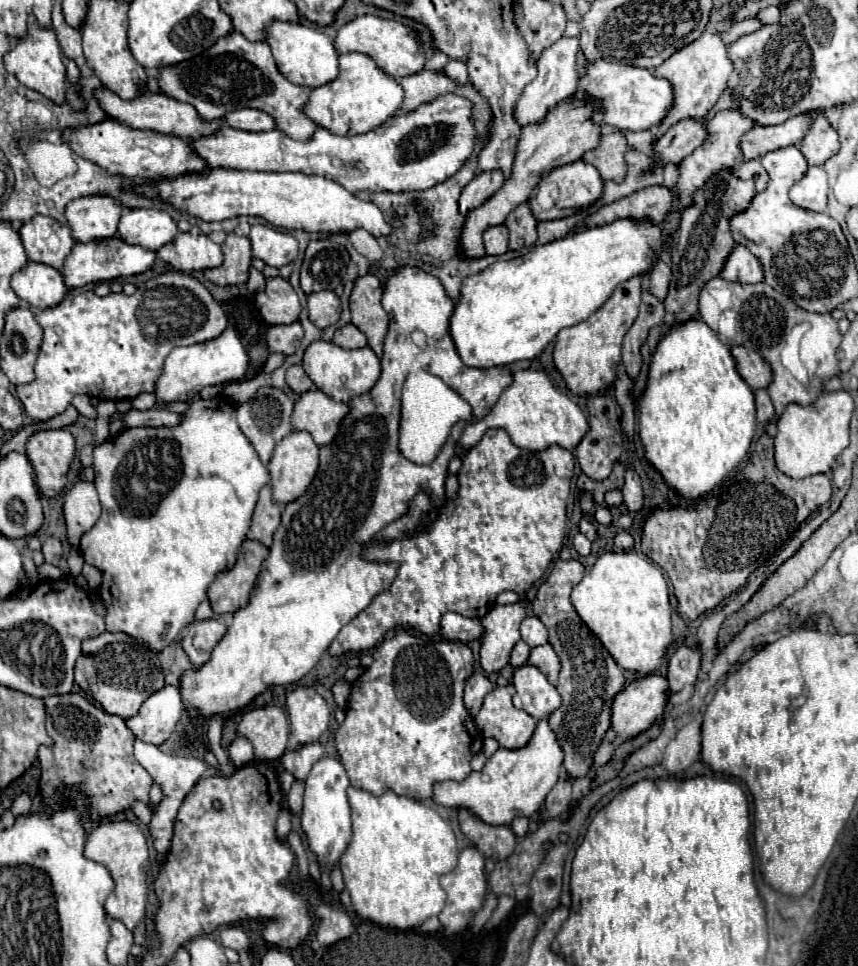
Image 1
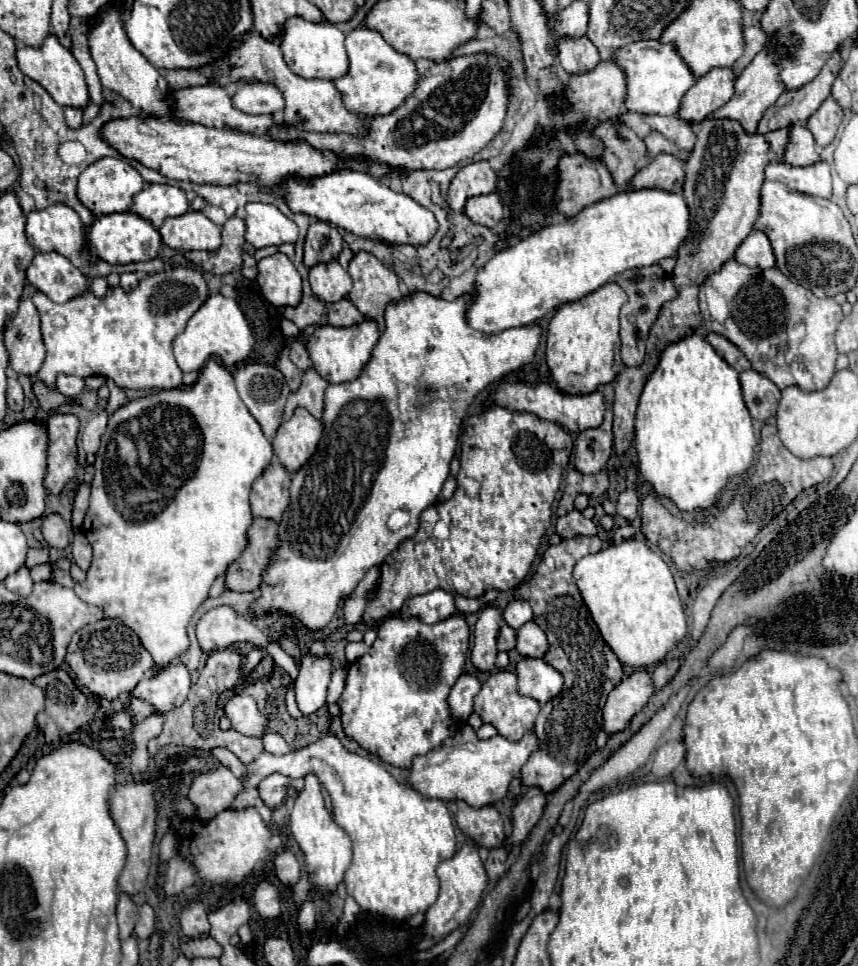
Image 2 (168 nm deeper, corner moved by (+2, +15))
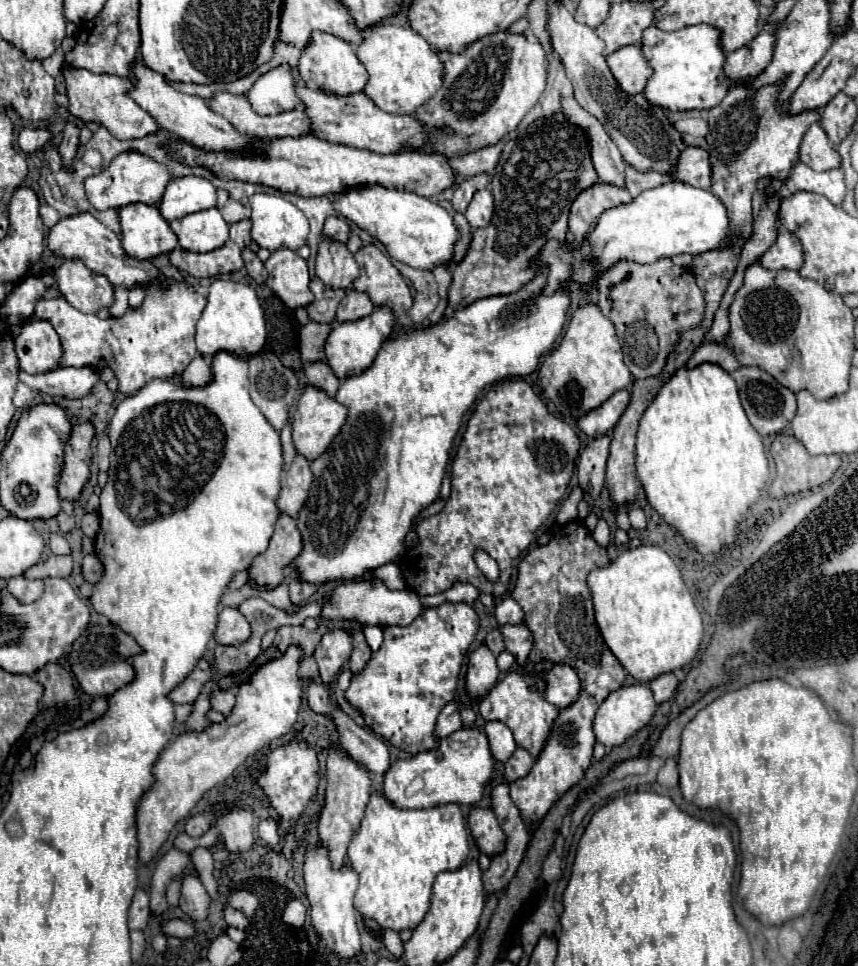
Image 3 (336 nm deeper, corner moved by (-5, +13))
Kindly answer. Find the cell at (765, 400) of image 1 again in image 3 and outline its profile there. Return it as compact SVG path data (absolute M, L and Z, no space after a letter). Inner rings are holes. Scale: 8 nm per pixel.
M742 366L734 372L730 372L730 376L736 380L738 390L740 390L740 400L742 400L742 408L746 410L748 420L752 422L752 426L762 434L776 434L782 432L788 422L794 418L796 414L796 396L792 390L784 388L782 384L778 384L768 372L760 370L760 368L748 368Z

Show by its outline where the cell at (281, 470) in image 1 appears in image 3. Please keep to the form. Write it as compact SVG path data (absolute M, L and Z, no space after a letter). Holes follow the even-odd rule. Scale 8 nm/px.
M308 386L300 396L300 402L292 420L292 440L294 440L296 452L302 454L304 458L310 458L310 462L318 458L330 446L334 436L340 432L346 420L346 414L348 410L342 404L338 404L334 398L328 398L324 392L316 390L314 386Z

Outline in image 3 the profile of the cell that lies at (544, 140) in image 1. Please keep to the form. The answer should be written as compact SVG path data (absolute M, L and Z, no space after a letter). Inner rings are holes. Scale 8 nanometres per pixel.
M624 46L606 58L610 72L626 94L640 94L652 70L646 64L640 46Z

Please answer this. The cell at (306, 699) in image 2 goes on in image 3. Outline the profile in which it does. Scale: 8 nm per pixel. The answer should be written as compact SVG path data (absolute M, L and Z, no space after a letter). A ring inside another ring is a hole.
M330 630L314 650L314 658L320 670L320 678L324 686L330 686L342 664L350 658L352 638L346 630Z

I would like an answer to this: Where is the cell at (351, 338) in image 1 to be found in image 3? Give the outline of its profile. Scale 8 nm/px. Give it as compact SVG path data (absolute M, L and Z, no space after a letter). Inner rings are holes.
M346 290L344 300L338 306L336 312L336 322L350 322L350 320L360 320L368 316L374 310L374 304L366 294L360 294L356 290Z

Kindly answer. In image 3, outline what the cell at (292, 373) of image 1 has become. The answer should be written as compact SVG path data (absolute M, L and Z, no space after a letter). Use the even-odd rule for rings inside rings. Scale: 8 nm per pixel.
M308 322L300 330L300 358L304 364L322 362L324 360L324 342L330 334L330 324L316 324Z

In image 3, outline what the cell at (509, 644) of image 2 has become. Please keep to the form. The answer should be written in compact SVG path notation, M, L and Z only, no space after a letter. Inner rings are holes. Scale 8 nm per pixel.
M492 630L488 636L486 636L486 646L498 656L502 654L506 648L504 648L504 638L502 638L502 632L500 630Z

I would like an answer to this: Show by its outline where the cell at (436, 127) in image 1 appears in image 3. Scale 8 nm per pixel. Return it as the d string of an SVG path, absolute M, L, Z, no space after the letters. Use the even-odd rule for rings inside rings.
M510 32L484 36L482 40L470 44L462 54L450 54L444 66L446 78L442 78L442 88L436 90L430 102L422 104L414 112L414 118L422 118L422 122L426 122L426 130L430 130L430 146L426 146L428 152L442 154L446 158L456 158L458 154L470 154L480 148L494 146L494 142L500 142L506 134L514 132L524 114L538 102L546 82L546 50L542 44Z

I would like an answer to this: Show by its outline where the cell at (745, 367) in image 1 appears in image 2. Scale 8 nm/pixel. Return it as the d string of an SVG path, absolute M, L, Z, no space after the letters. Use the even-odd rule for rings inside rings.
M707 332L703 338L705 338L705 340L717 350L717 354L719 354L731 368L735 368L737 372L743 372L743 370L751 368L749 360L747 360L747 358L739 352L739 348L735 348L735 344L731 344L727 338L723 338L723 336L715 334L715 332Z

